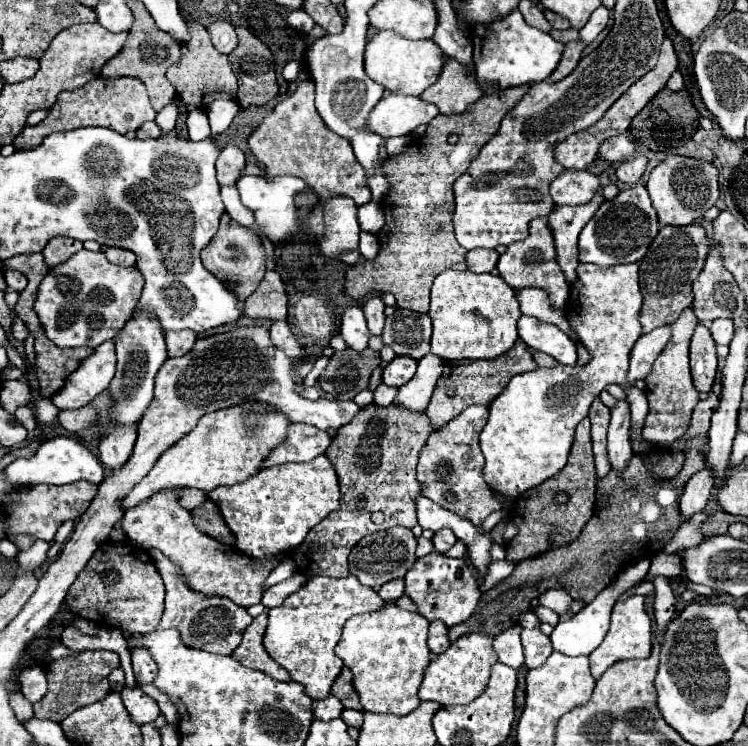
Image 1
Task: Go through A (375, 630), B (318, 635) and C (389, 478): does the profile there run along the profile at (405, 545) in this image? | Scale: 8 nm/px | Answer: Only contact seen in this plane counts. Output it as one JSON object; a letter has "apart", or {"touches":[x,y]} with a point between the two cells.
{"A":"apart","B":{"touches":[362,583]},"C":{"touches":[369,534]}}

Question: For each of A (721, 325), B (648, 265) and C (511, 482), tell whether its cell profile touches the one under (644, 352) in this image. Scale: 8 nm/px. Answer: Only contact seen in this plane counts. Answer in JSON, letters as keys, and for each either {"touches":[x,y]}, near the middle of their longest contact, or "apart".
{"A":"apart","B":{"touches":[655,328]},"C":{"touches":[629,358]}}

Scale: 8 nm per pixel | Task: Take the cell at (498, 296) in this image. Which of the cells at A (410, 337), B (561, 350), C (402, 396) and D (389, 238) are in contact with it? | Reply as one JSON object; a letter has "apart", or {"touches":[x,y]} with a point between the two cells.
{"A":{"touches":[431,331]},"B":{"touches":[517,327]},"C":{"touches":[437,356]},"D":{"touches":[433,282]}}

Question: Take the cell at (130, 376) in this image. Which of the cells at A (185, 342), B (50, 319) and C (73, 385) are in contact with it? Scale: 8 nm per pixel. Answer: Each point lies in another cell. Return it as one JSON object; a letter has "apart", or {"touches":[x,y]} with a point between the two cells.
{"A":{"touches":[165,345]},"B":{"touches":[125,322]},"C":{"touches":[115,364]}}

